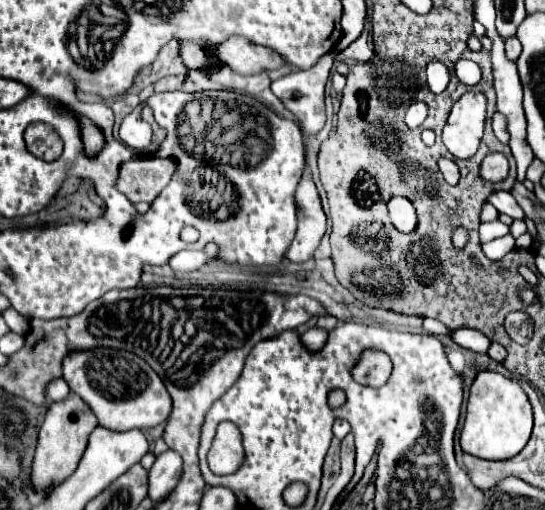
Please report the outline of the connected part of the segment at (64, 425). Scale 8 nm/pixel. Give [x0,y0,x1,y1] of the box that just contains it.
[31,392,97,492]

